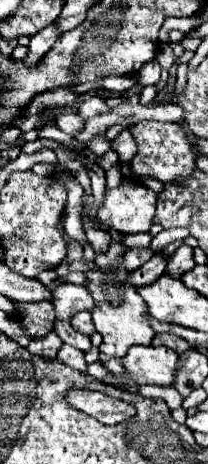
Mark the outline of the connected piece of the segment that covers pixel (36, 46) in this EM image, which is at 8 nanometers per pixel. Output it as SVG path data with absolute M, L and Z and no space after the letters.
M50 24L48 28L40 30L36 36L30 38L30 46L28 46L28 54L24 58L24 64L32 66L36 62L40 62L40 58L52 48L52 44L60 38L60 34L56 32L56 26Z

